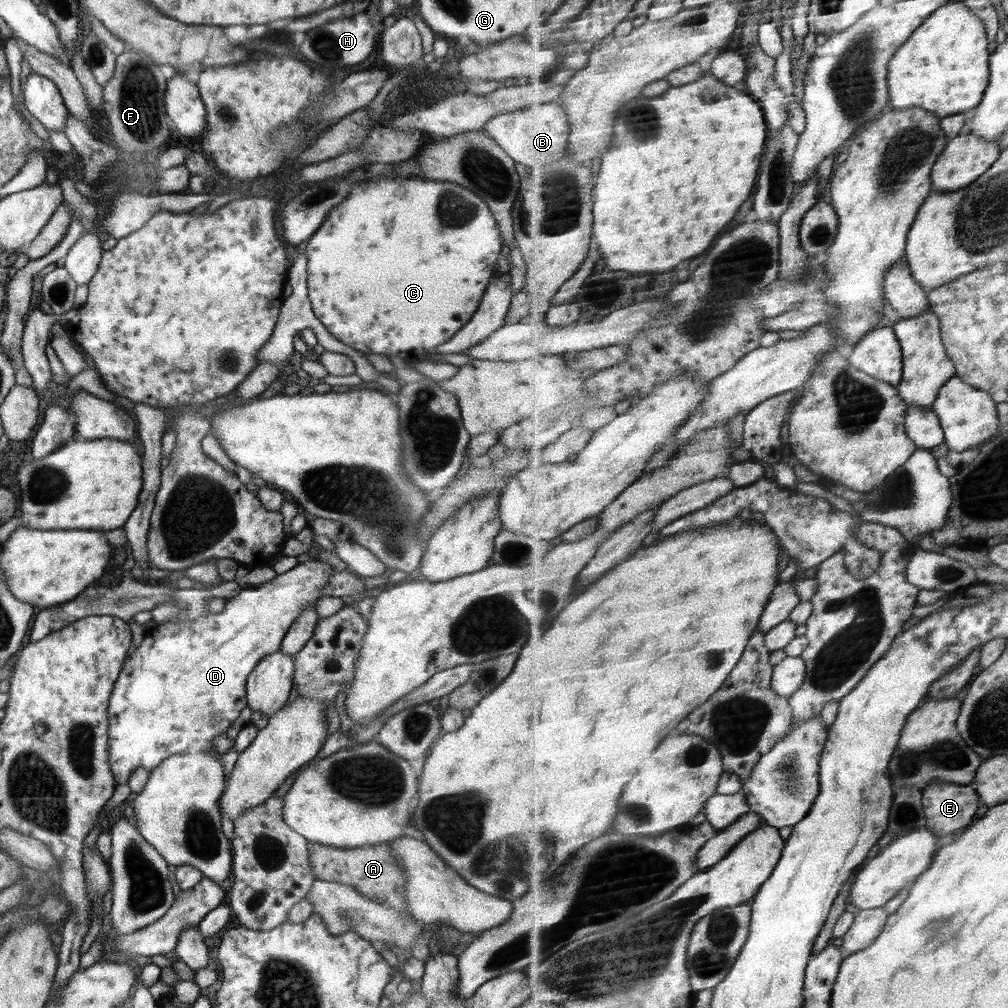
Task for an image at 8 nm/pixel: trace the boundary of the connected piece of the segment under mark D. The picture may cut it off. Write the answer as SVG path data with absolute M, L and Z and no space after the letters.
M319 560L299 563L294 566L289 572L278 574L274 579L264 582L254 588L244 587L238 595L234 598L227 599L225 602L224 610L220 613L208 613L206 616L200 616L192 620L184 620L178 622L167 622L161 625L154 625L149 629L140 641L140 647L136 647L136 651L130 656L126 657L118 679L112 687L110 699L108 700L108 764L114 776L114 782L118 784L128 784L128 780L132 771L136 768L144 768L148 772L152 772L164 760L176 754L198 754L198 752L214 752L216 758L220 758L220 754L214 748L214 738L219 734L226 732L226 728L240 716L240 711L247 708L246 699L246 682L248 675L260 659L273 652L280 651L282 639L288 632L290 625L296 621L296 617L302 613L306 607L315 607L316 601L322 597L322 589L328 583L328 575L332 572L332 567L328 564L322 563Z

